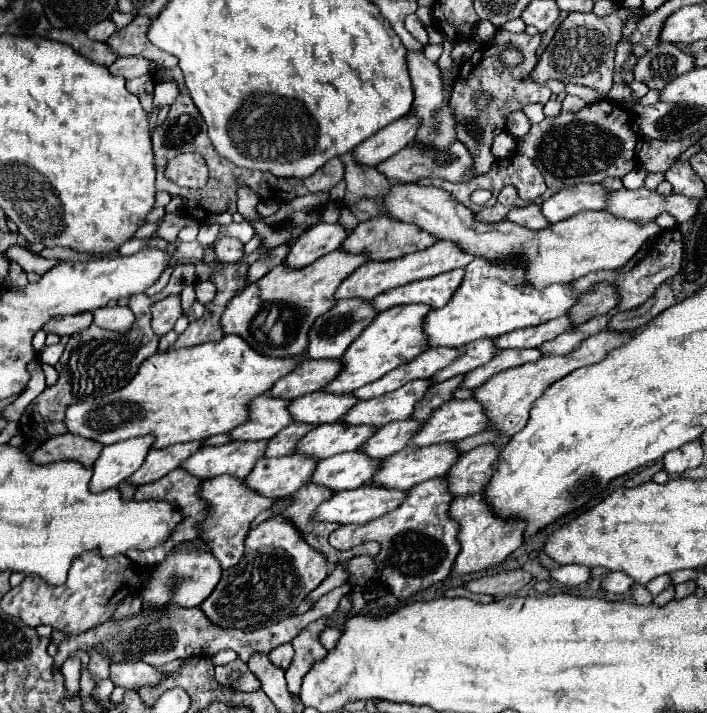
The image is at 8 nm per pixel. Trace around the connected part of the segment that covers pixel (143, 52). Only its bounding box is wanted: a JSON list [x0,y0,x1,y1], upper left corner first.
[106,16,178,68]

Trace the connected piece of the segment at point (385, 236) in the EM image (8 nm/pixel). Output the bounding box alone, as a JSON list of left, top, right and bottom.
[342,216,438,260]

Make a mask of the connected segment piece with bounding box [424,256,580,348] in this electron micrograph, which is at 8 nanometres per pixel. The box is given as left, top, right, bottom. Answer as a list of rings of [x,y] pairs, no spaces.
[[[514,256],[504,260],[476,258],[470,262],[466,266],[466,276],[460,288],[454,292],[452,300],[444,308],[428,312],[424,320],[424,330],[428,334],[430,346],[460,348],[478,338],[498,338],[518,328],[538,326],[572,310],[580,296],[570,288],[570,284],[534,288],[526,282],[526,268],[522,266],[524,264]]]

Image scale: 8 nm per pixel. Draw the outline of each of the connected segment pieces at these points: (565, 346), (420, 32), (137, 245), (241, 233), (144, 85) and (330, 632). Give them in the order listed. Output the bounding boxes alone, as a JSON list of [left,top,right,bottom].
[[540,314,610,354],[406,14,428,46],[119,238,149,256],[216,221,254,244],[126,74,154,112],[318,628,340,650]]

